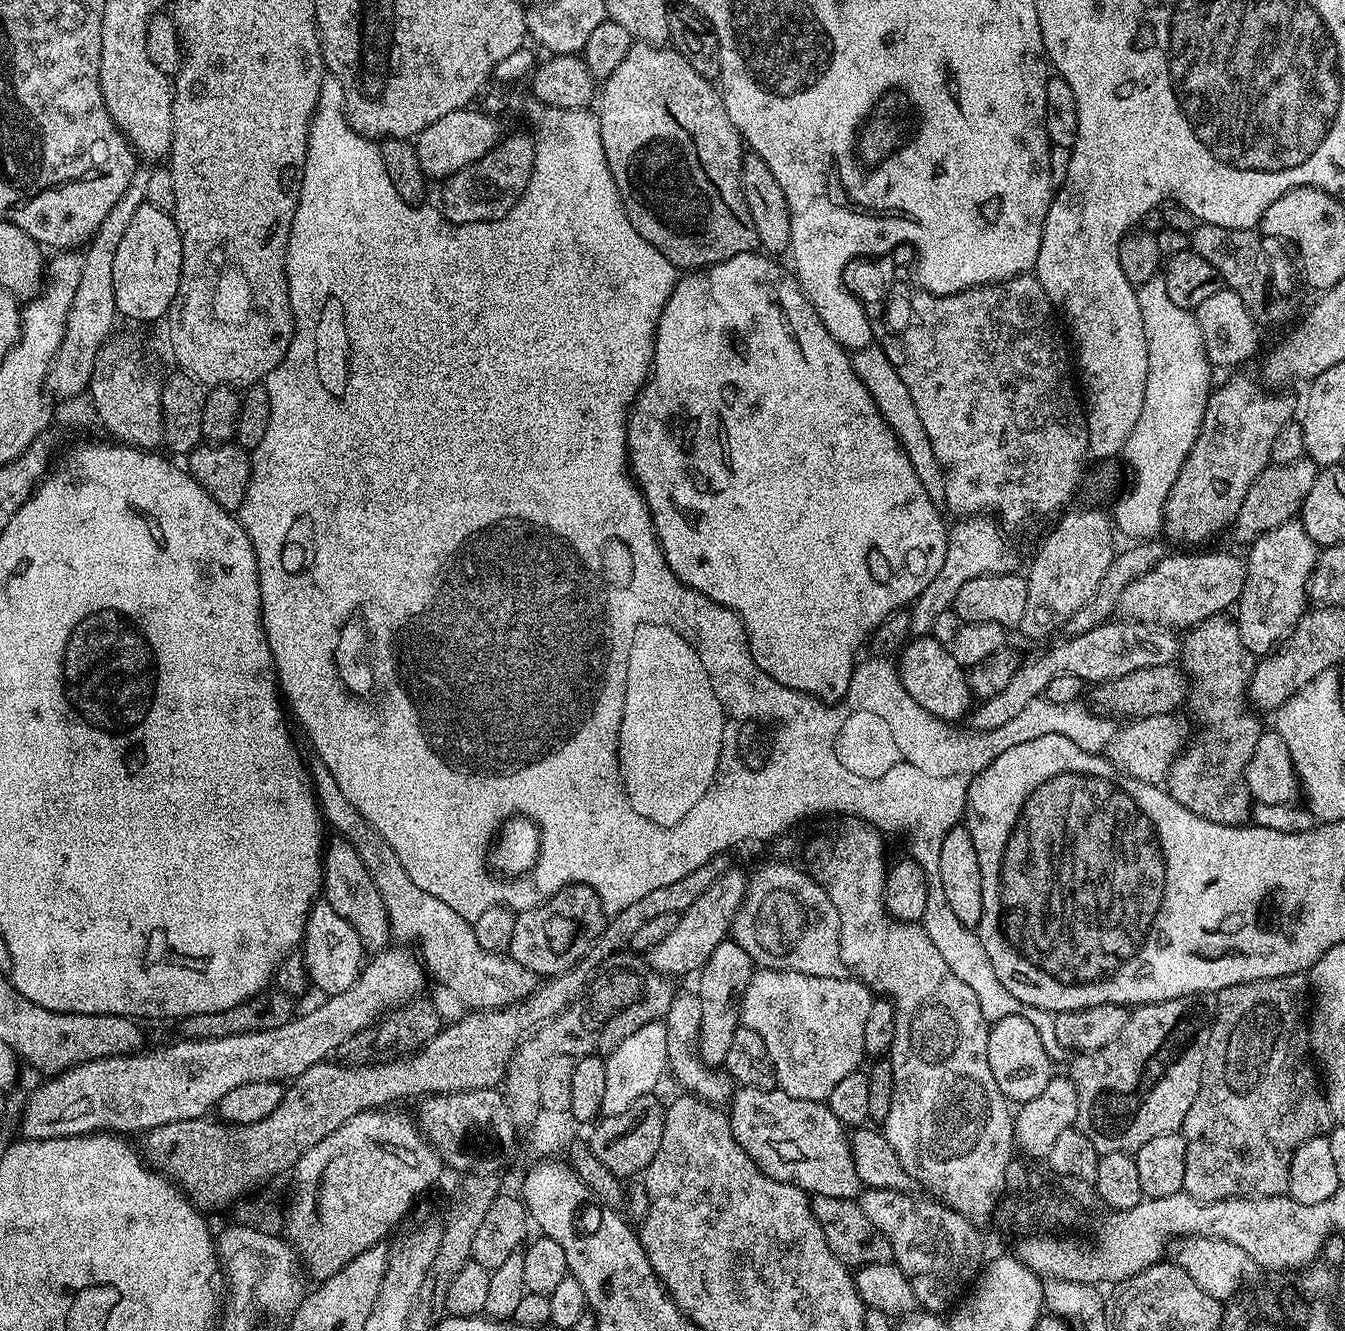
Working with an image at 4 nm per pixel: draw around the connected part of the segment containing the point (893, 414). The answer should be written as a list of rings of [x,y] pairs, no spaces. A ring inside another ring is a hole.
[[[869,346],[857,348],[851,353],[852,369],[858,374],[858,378],[866,386],[870,398],[878,406],[882,418],[892,429],[892,433],[900,440],[900,445],[906,450],[919,481],[926,487],[932,501],[941,503],[945,498],[944,473],[939,468],[934,458],[933,446],[927,437],[926,429],[918,418],[918,409],[914,406],[914,398],[910,398],[910,390],[906,390],[906,382],[898,378],[898,370],[890,366],[890,358],[886,358],[884,348],[880,346]]]

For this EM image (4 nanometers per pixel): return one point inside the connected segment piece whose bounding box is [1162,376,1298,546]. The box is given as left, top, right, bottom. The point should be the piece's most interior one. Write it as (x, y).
(1235, 442)

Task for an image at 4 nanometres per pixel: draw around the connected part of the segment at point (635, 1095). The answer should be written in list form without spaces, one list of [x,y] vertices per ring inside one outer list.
[[[655,1020],[642,1030],[634,1030],[630,1038],[624,1039],[614,1051],[608,1053],[604,1065],[606,1066],[606,1091],[602,1094],[600,1116],[622,1114],[622,1110],[630,1110],[634,1102],[644,1096],[651,1096],[657,1090],[660,1079],[668,1072],[668,1055],[666,1054],[666,1026]]]

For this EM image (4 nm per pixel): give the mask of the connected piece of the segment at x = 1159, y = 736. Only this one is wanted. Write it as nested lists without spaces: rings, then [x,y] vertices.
[[[1176,714],[1142,716],[1125,723],[1128,725],[1117,730],[1107,744],[1108,760],[1127,776],[1138,778],[1147,784],[1159,785],[1172,771],[1172,763],[1186,747],[1186,735],[1184,736],[1184,728],[1178,717]]]

